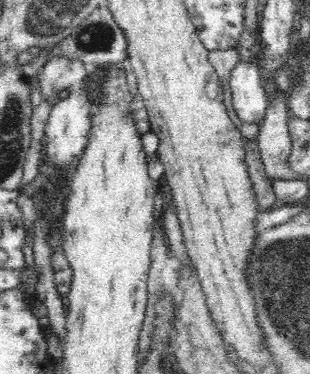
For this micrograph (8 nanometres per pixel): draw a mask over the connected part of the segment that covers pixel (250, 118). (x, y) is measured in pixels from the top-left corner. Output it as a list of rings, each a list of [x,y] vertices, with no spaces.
[[[240,59],[232,71],[230,87],[232,104],[240,120],[261,125],[265,118],[268,95],[264,91],[261,70],[252,60]]]

